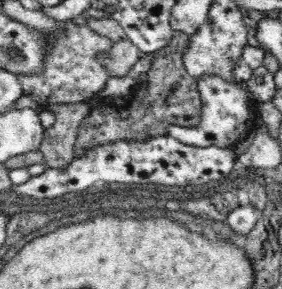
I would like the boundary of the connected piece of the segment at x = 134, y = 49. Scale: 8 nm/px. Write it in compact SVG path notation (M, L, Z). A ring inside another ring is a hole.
M124 39L114 43L106 55L100 58L100 62L109 70L108 74L111 77L120 77L127 75L139 62L142 54L137 45Z

